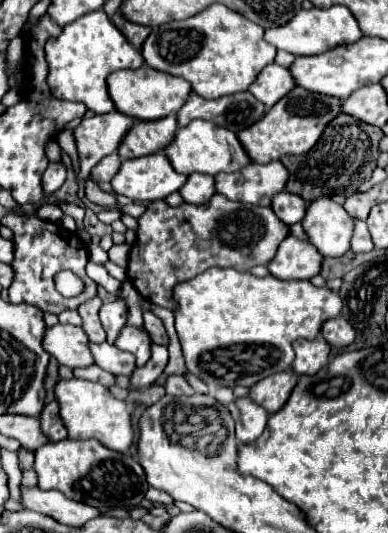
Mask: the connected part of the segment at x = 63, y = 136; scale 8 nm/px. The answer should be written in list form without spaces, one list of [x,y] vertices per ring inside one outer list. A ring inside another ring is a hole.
[[[69,129],[69,131],[61,131],[61,133],[57,135],[57,143],[61,145],[63,151],[67,151],[67,153],[71,155],[71,159],[73,159],[73,167],[79,167],[79,159],[77,159],[75,143],[73,143],[73,131],[71,131],[71,129]]]

